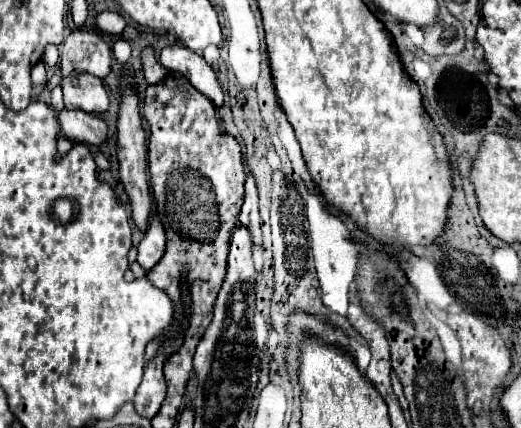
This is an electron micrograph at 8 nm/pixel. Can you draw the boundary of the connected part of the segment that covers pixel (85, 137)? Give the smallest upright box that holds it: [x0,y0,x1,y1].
[59,109,107,143]

